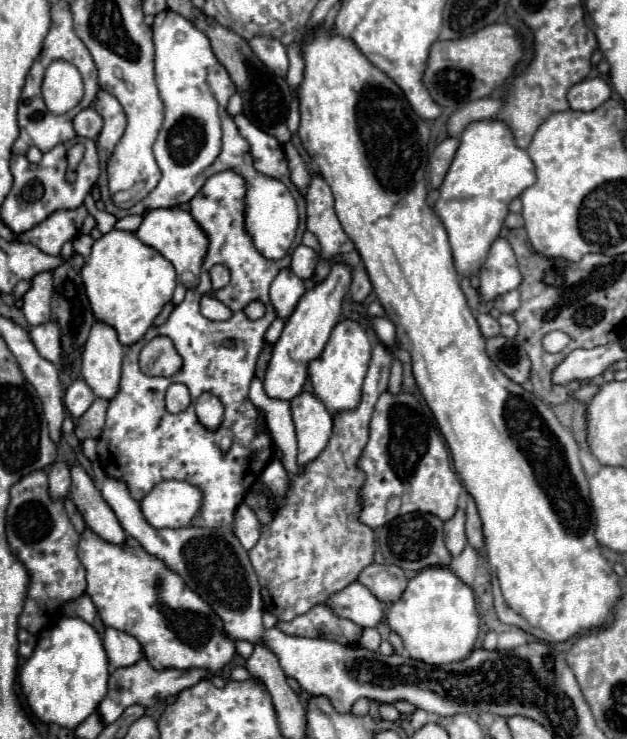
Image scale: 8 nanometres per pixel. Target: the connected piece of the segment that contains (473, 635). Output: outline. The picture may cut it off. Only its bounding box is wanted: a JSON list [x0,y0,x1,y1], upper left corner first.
[387,568,479,666]

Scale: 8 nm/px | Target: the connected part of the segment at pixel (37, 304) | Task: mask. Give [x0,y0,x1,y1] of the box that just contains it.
[23,272,53,326]

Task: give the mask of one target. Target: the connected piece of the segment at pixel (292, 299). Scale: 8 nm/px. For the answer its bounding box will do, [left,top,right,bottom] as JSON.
[271,268,305,320]

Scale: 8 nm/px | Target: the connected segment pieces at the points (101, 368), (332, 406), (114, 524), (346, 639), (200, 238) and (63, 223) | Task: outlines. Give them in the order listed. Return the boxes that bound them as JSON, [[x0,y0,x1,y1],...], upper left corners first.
[[81,322,125,400],[309,320,371,416],[71,468,127,544],[277,604,363,646],[135,208,209,288],[17,206,87,254]]

